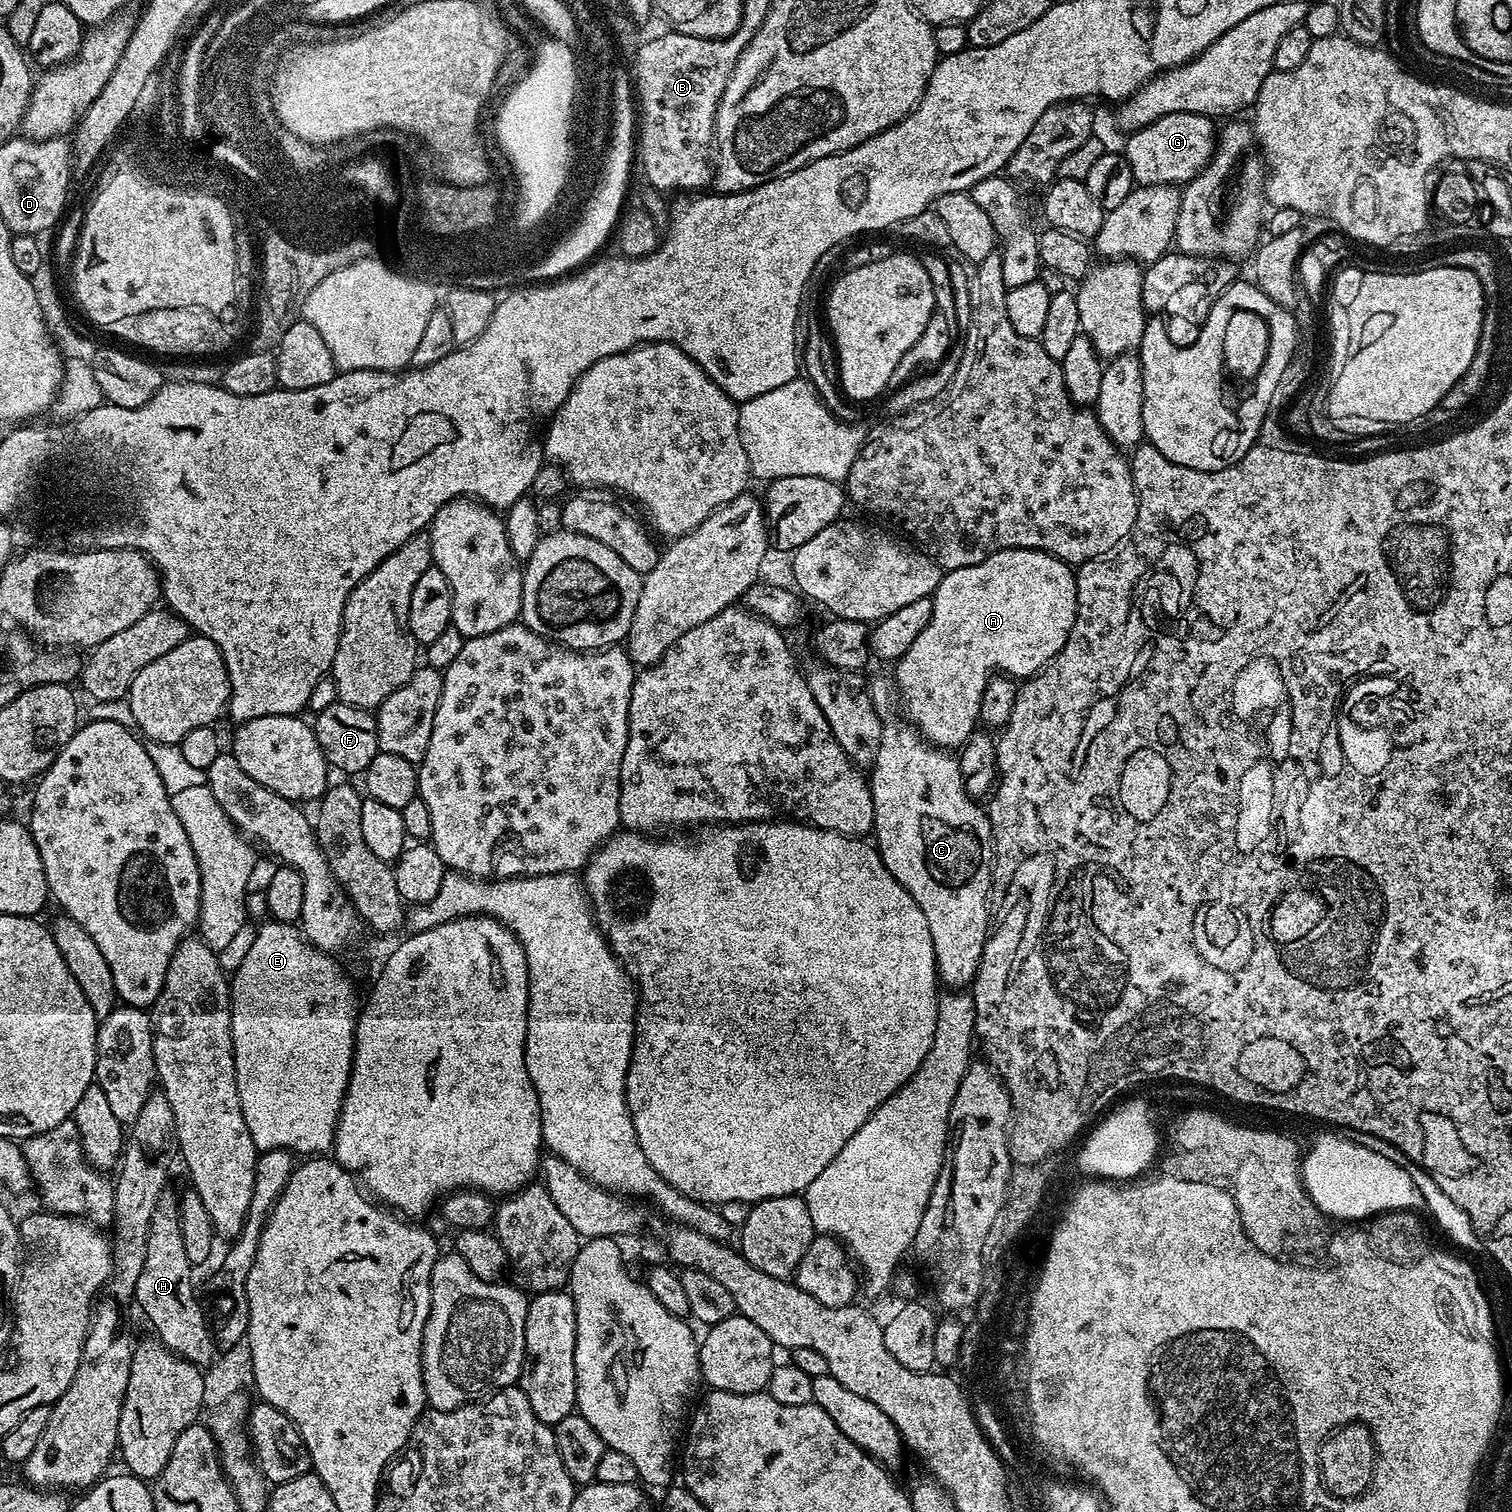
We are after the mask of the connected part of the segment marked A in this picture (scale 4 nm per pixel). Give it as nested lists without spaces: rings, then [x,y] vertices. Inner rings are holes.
[[[1033,548],[998,550],[974,566],[962,566],[945,571],[930,599],[932,601],[932,613],[930,614],[930,622],[926,622],[926,630],[922,630],[922,634],[918,634],[918,638],[914,638],[910,650],[906,650],[906,654],[902,654],[899,660],[895,661],[894,688],[899,699],[900,696],[904,699],[905,713],[903,712],[903,715],[917,728],[921,736],[929,744],[941,750],[956,750],[968,741],[970,733],[977,731],[982,690],[986,690],[986,682],[990,677],[1001,672],[1003,675],[1013,678],[1031,678],[1042,671],[1060,653],[1062,646],[1066,646],[1066,638],[1076,621],[1076,574],[1063,560],[1051,556],[1049,552],[1039,552]]]

